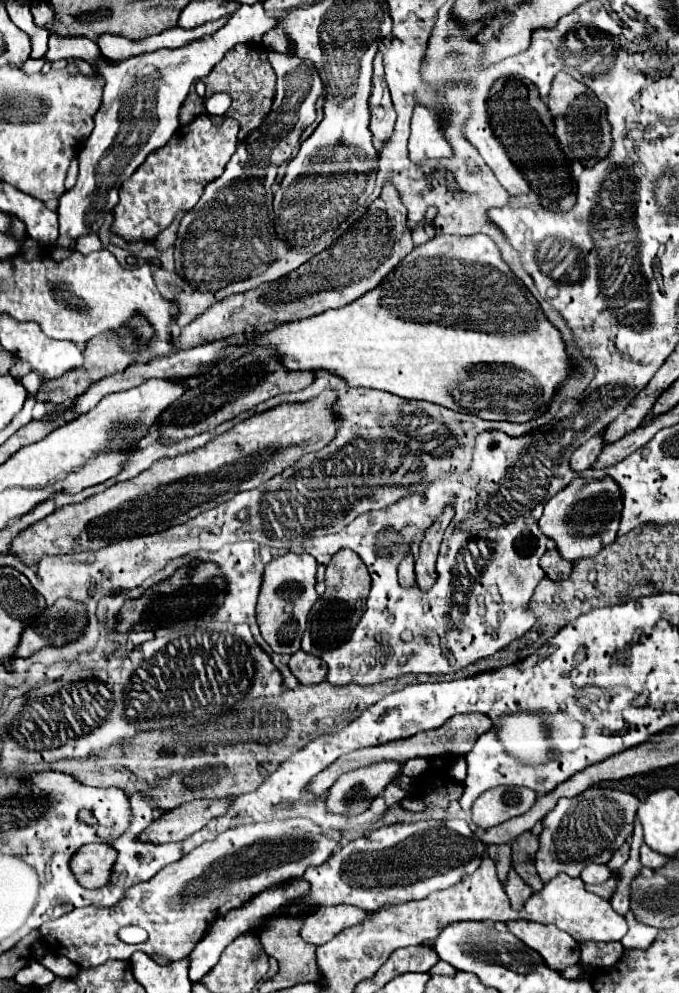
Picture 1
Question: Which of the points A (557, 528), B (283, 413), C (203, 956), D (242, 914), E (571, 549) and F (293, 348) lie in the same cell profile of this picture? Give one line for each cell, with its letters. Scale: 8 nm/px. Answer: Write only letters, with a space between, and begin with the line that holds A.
A E
B
C D
F

